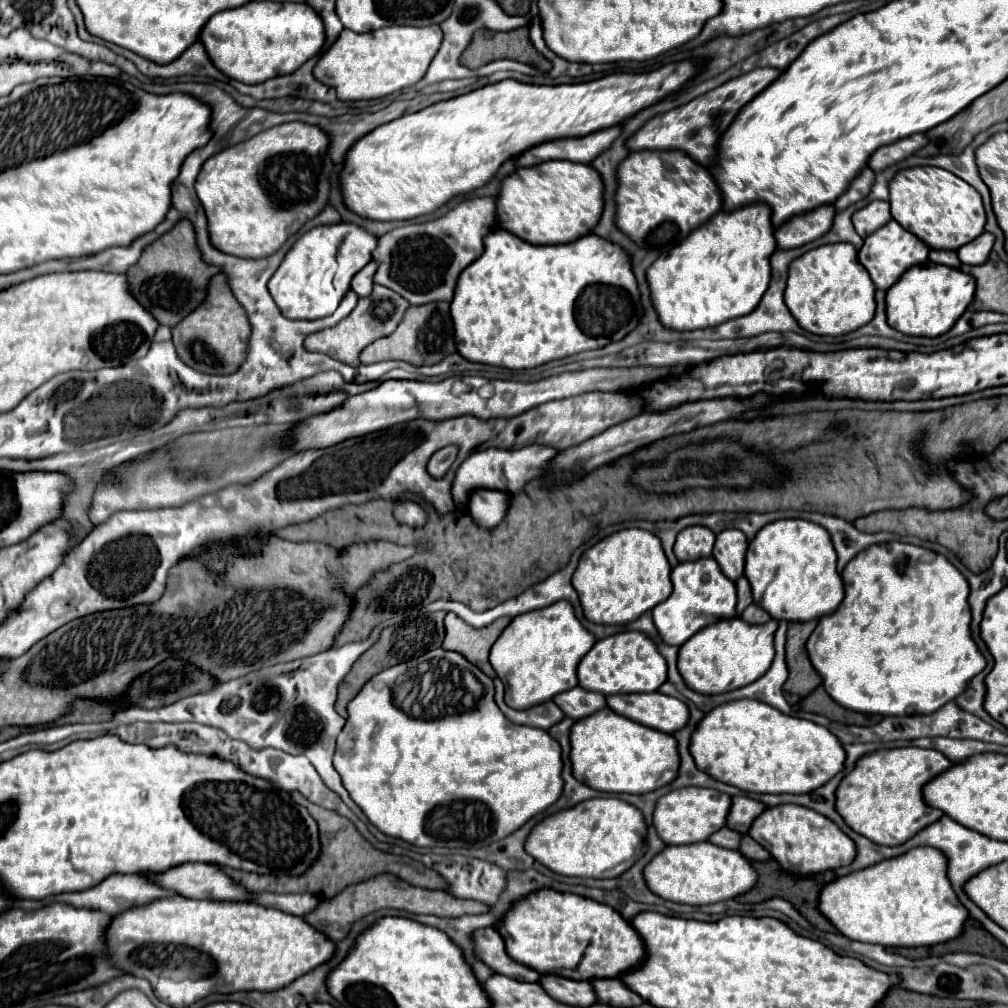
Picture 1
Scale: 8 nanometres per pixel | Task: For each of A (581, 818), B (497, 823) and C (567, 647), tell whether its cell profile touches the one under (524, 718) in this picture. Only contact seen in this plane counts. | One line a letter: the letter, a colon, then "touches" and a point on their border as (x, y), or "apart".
A: apart
B: touches (506, 716)
C: touches (528, 707)

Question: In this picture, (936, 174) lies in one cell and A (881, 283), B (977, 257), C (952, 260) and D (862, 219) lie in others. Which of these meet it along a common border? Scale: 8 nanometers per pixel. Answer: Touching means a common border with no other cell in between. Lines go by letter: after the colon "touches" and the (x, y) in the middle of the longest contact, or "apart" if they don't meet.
A: touches (911, 232)
B: touches (970, 241)
C: touches (944, 249)
D: touches (890, 209)

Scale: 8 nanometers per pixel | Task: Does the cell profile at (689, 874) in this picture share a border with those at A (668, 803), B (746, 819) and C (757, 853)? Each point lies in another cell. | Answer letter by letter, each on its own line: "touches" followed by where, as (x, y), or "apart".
A: touches (687, 844)
B: apart
C: touches (744, 855)

